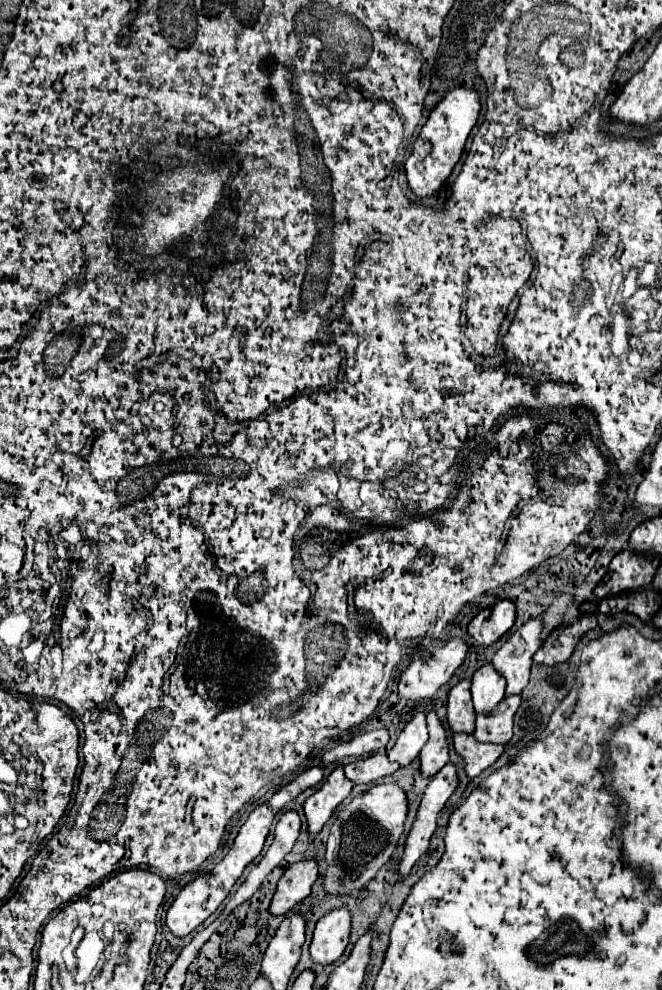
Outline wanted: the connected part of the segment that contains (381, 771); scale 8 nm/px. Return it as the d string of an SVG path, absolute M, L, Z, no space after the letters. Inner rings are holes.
M374 754L370 758L364 760L356 760L344 766L346 778L352 780L354 784L368 784L368 782L376 782L384 776L390 776L392 772L396 772L400 766L390 762L388 756L384 754Z

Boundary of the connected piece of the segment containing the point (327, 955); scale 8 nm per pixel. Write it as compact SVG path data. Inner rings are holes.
M336 908L316 922L314 938L310 942L310 958L316 964L336 962L350 938L350 912L348 908Z

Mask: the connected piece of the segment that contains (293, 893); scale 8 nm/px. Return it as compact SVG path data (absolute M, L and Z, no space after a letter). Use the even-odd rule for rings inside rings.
M302 860L288 866L282 878L278 880L268 912L272 916L282 916L288 910L292 910L310 894L316 876L318 876L318 866L314 860Z

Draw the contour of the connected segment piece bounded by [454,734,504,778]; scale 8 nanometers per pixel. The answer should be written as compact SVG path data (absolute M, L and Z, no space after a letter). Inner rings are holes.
M454 734L454 750L466 762L466 776L476 778L482 770L498 760L498 756L504 752L504 746L478 742L470 734Z

